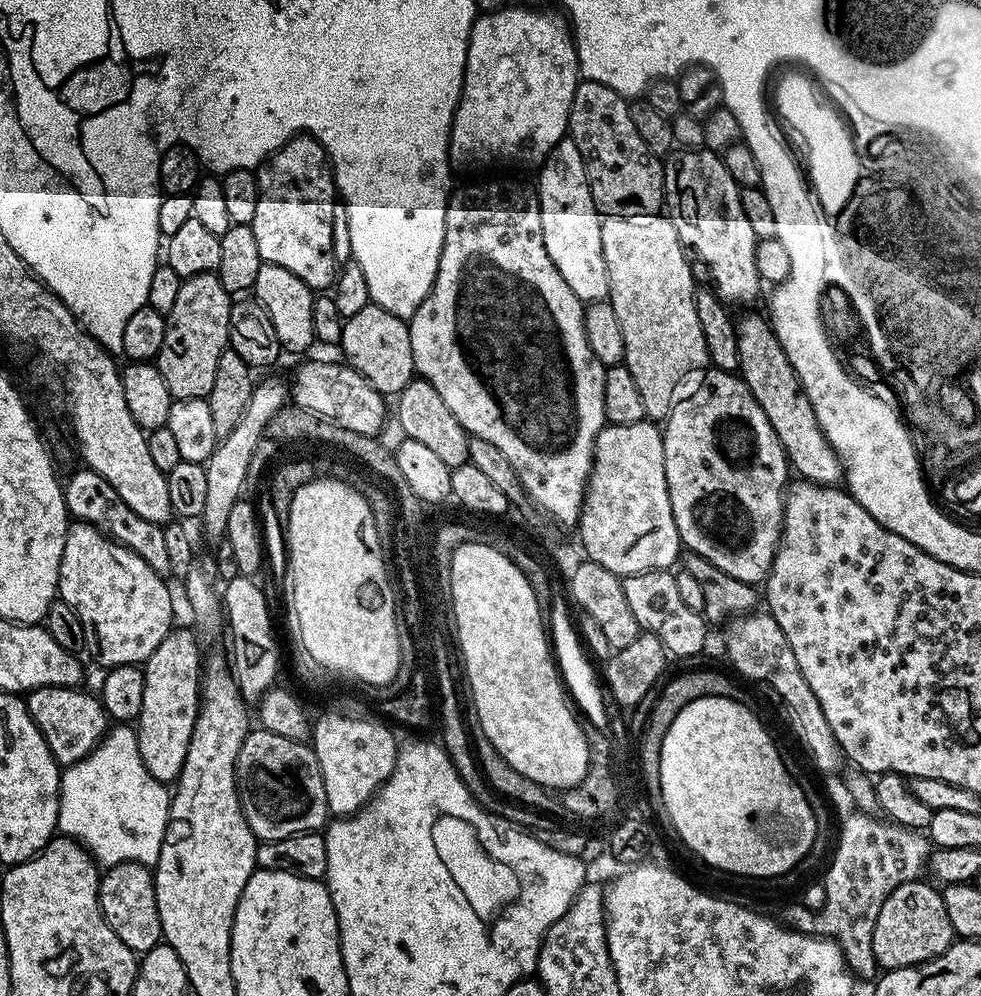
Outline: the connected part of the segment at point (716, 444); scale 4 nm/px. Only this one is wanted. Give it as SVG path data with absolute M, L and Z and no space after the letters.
M708 370L703 373L703 380L693 392L692 397L683 401L677 399L674 410L663 425L664 434L664 465L666 466L666 486L670 494L670 506L674 514L674 522L678 526L680 543L688 552L696 552L706 558L718 570L730 574L730 578L738 578L738 582L759 585L767 577L776 557L776 548L780 544L780 527L784 524L784 494L790 480L788 456L782 450L782 442L778 442L778 434L774 434L774 426L770 426L770 418L762 414L762 406L755 401L739 375L730 372Z

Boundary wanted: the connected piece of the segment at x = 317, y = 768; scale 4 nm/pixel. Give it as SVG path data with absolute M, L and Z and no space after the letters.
M263 730L249 731L248 736L242 742L242 750L238 750L238 758L236 759L236 789L240 792L240 805L244 811L246 822L250 826L250 830L255 834L257 841L281 840L282 838L290 838L294 834L302 834L303 832L320 832L329 823L330 813L328 811L328 799L326 798L326 786L322 782L322 766L316 757L316 749L312 747L311 743L303 740L282 738L282 734L274 734L273 732L265 732Z

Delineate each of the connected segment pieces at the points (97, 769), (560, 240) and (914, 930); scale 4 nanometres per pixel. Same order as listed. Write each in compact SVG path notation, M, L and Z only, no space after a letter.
M132 726L113 727L89 756L67 765L60 774L57 829L83 844L100 866L118 862L154 866L162 850L170 792L146 770L136 733Z
M571 138L559 140L539 165L540 213L542 214L542 238L550 262L558 266L558 274L566 278L566 286L582 302L602 300L608 294L606 262L602 258L601 213L596 207L592 191L588 185L586 166L578 146Z
M919 879L900 884L892 891L890 898L882 902L882 910L878 910L878 922L874 922L874 958L881 969L912 968L916 964L924 964L938 958L954 943L943 891L939 887L931 888L924 883L923 879Z

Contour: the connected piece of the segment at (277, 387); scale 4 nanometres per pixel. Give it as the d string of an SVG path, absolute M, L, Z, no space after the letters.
M268 380L264 384L257 383L253 387L251 400L238 420L238 426L230 430L228 436L223 437L217 443L216 449L204 465L206 470L206 510L202 517L204 532L212 539L212 542L220 542L225 539L230 522L230 510L245 495L244 483L248 480L248 471L252 468L252 459L256 456L256 447L260 439L265 439L270 418L278 414L278 410L285 407L288 400L288 388L278 380Z

